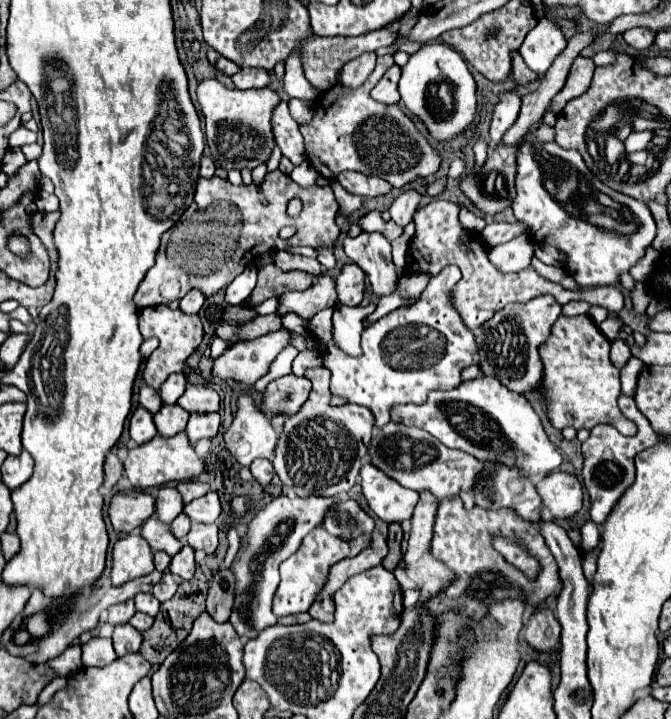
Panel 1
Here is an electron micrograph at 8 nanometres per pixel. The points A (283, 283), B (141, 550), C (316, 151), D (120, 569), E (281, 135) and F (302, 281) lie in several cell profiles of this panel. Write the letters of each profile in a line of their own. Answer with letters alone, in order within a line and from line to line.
A F
B D
C
E

